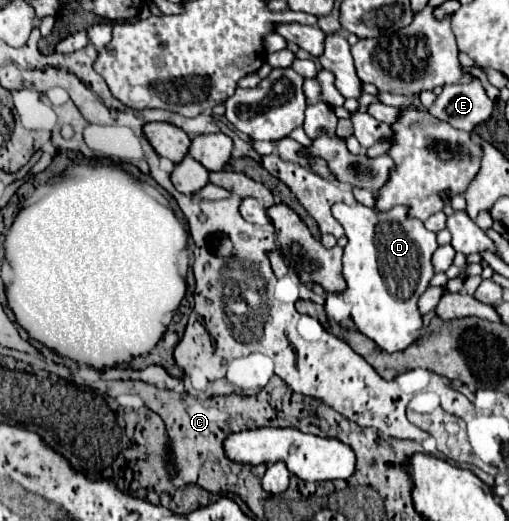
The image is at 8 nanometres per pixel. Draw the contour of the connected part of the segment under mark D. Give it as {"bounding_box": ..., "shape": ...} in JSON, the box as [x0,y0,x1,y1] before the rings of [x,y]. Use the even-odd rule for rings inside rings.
{"bounding_box":[331,203,437,353],"shape":[[[361,203],[335,204],[331,212],[349,239],[343,253],[343,277],[347,281],[343,299],[351,307],[351,319],[383,351],[395,353],[407,349],[419,339],[423,329],[417,299],[433,277],[431,255],[437,249],[435,233],[427,231],[423,221],[409,219],[405,207],[395,207],[383,213],[383,217]]]}

